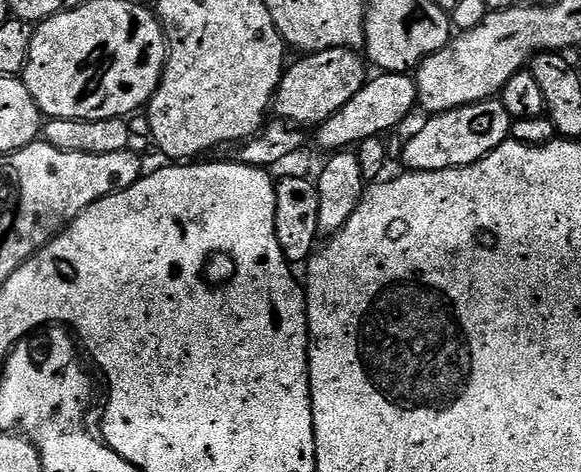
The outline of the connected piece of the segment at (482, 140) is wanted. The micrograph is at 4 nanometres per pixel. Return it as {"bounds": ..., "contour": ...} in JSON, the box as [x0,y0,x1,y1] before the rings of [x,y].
{"bounds":[400,100,512,174],"contour":[[[487,100],[461,106],[443,114],[425,119],[427,122],[411,138],[405,139],[406,147],[400,162],[410,172],[427,174],[437,170],[451,170],[468,164],[476,164],[511,137],[512,119],[500,100]]]}

